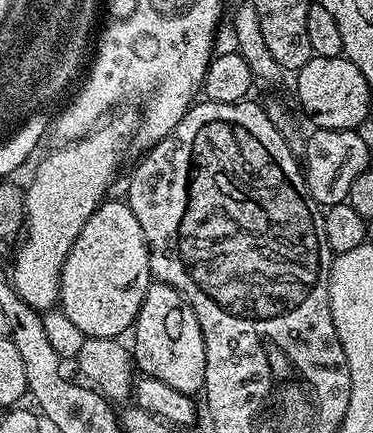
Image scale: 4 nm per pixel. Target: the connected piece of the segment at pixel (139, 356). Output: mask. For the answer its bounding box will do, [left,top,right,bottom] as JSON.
[131,284,205,395]

